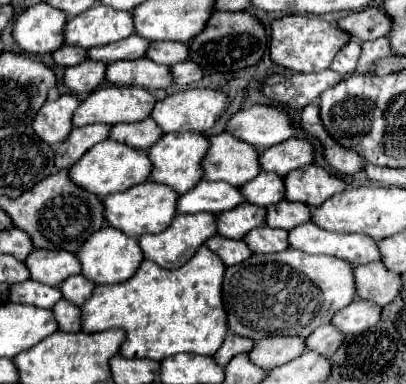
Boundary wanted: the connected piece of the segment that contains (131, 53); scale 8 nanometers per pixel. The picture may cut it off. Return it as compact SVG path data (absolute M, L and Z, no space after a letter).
M134 33L128 39L110 43L108 47L88 49L88 57L96 59L96 61L104 61L104 63L114 63L114 61L120 61L120 59L140 59L148 51L150 43L152 43L150 39L144 39L144 37Z

